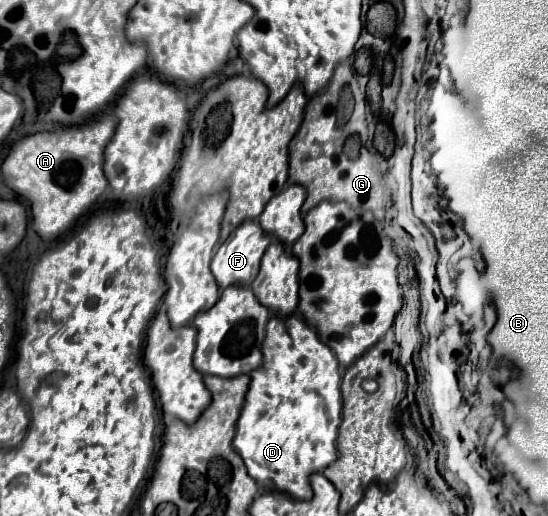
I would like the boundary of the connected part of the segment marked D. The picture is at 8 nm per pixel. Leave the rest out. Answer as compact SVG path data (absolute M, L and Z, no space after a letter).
M294 313L294 315L274 315L270 321L268 321L268 327L266 327L266 339L262 343L262 355L264 355L264 361L262 361L262 367L254 369L250 373L252 381L250 381L250 389L246 393L246 401L244 401L244 407L242 407L242 413L240 413L240 419L238 419L238 425L236 425L236 437L234 437L234 449L238 451L238 455L244 459L246 463L246 469L248 469L248 475L254 477L264 489L268 491L284 491L288 493L290 497L294 499L310 499L312 497L312 489L310 489L310 475L316 473L316 471L322 471L326 469L334 459L336 459L336 435L338 435L338 427L342 423L340 415L342 415L342 393L340 393L340 379L342 379L342 373L340 373L340 365L338 365L338 359L336 355L332 355L330 347L326 347L326 343L322 343L322 339L318 339L318 331L314 331L314 327L310 327L306 323L306 319L302 319L300 313Z

